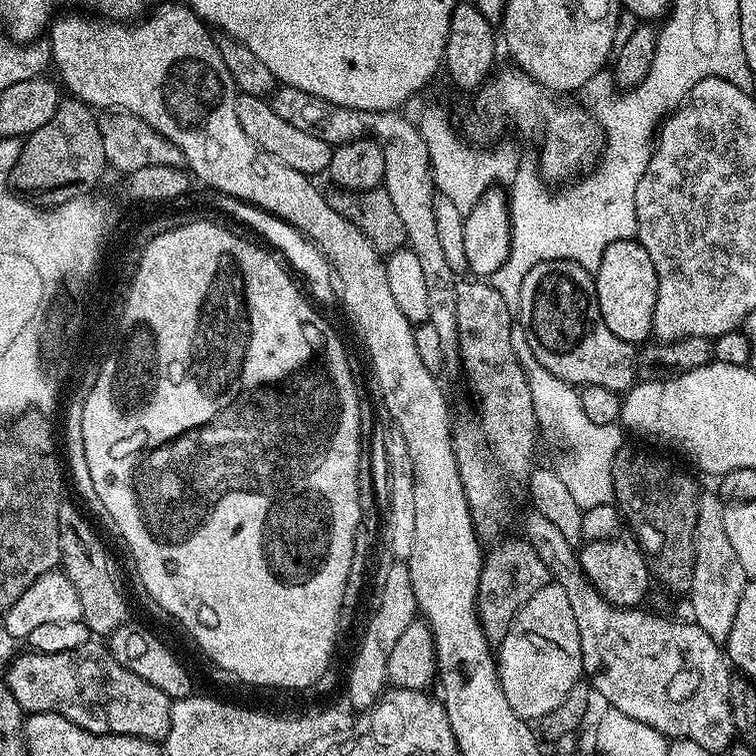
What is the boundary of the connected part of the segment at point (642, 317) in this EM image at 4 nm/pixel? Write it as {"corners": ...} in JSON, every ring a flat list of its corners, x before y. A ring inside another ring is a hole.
{"corners":[[635,238,610,242,610,246,606,246,606,254,602,254,602,266,598,266,594,279,602,322,606,322,610,334,614,334,614,338,622,338,622,342,627,344,643,345,653,335,652,319,658,298,658,274,654,274,650,254,646,254]]}

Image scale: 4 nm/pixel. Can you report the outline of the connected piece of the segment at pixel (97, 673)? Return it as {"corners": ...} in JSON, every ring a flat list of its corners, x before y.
{"corners":[[89,638,75,650,62,650,62,654,21,651,8,665,6,679,10,694,28,714,62,714,74,726,99,736,137,736,160,742,170,730,171,698,158,686,150,686,146,678,126,670,107,643,96,638]]}

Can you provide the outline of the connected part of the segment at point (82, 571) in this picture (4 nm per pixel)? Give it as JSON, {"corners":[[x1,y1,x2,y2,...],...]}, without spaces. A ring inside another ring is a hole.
{"corners":[[68,502,61,503,58,510,58,542,62,571,70,578,70,582,76,584,78,602,82,602,80,619,84,621,89,633,100,638,111,636,114,630,118,630,118,626,129,623,128,600,124,597,116,564,108,557,103,542,96,537,87,518]]}

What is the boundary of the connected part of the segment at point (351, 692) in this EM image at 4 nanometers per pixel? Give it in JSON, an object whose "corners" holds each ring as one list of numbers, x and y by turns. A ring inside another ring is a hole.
{"corners":[[392,562,389,565,384,572,384,581,380,584,380,605,373,610,372,617,369,618,368,625,360,636,360,645,356,648,352,669,348,672,347,703,356,710,367,710,381,699,388,684,390,653,394,651,398,638,402,638,406,626,413,624,418,616,414,586,410,586,407,563]]}

